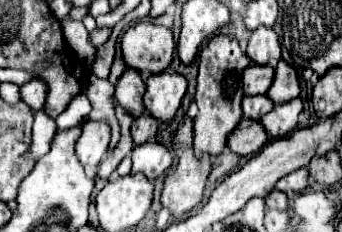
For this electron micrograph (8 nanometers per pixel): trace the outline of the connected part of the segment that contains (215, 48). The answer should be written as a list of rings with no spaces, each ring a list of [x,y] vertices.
[[[226,35],[212,37],[204,49],[200,51],[200,65],[198,65],[198,85],[194,101],[198,105],[198,115],[194,119],[194,155],[202,159],[210,155],[212,159],[218,157],[228,147],[228,137],[232,135],[234,127],[242,119],[242,97],[244,91],[240,87],[240,73],[248,67],[248,55],[240,49],[238,41]]]

